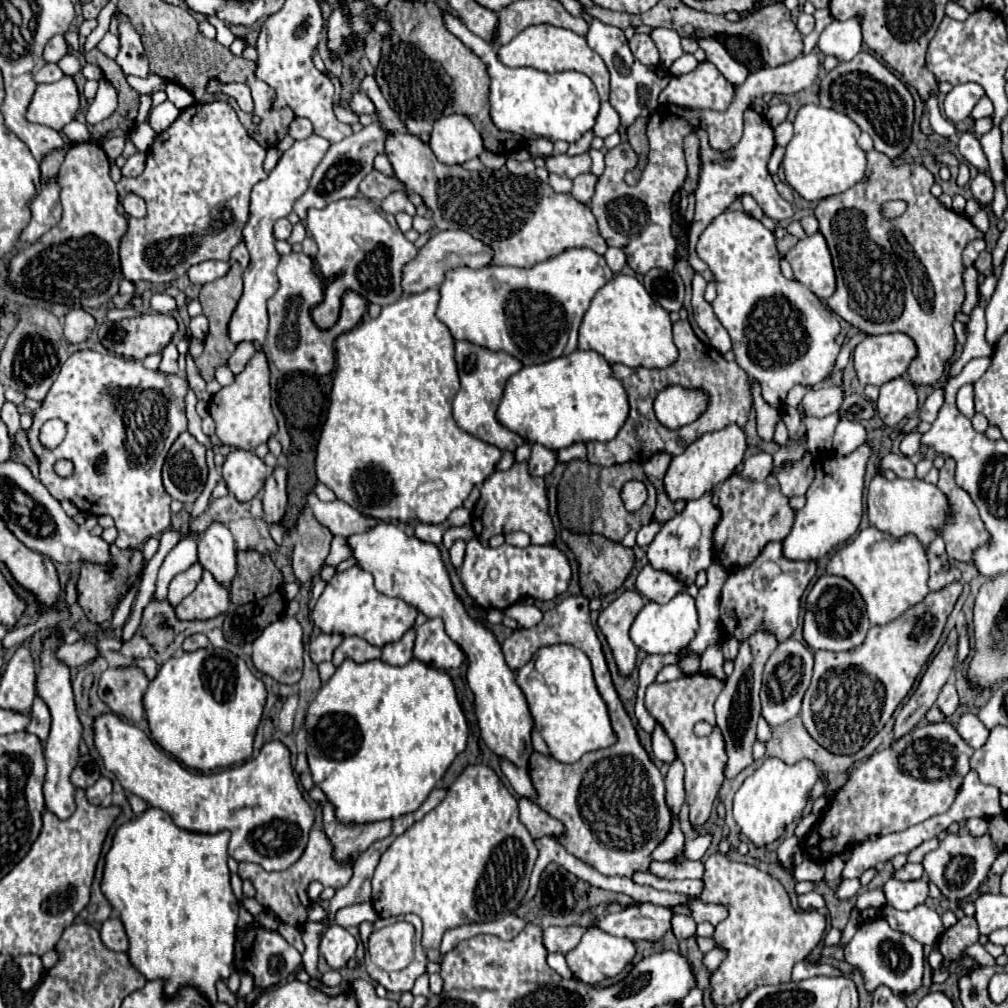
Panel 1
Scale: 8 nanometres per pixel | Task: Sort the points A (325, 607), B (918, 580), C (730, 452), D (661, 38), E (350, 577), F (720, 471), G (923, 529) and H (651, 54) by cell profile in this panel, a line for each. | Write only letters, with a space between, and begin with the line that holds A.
A E
B
C F
D
G
H

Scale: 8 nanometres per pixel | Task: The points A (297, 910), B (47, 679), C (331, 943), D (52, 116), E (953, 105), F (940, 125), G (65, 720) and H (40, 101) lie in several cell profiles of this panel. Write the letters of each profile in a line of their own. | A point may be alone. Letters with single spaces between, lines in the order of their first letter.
A
B G
C
D H
E
F

